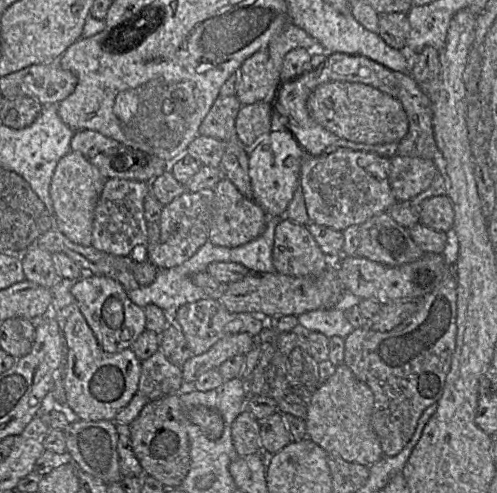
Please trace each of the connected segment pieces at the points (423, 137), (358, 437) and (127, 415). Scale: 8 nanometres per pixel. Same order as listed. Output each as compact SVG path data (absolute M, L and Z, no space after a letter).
M393 71L393 74L399 84L399 94L397 99L401 102L408 118L409 128L406 136L399 143L393 142L388 144L363 144L345 139L338 139L338 141L324 150L323 155L333 153L338 149L352 149L355 151L375 153L388 159L391 159L394 156L419 157L430 160L434 159L438 148L433 131L433 108L431 100L419 88L410 74L397 71Z
M343 363L311 398L304 420L307 437L328 454L337 454L345 461L369 467L384 456L371 425L373 406L374 394L370 387L358 380Z
M159 349L141 361L138 389L126 407L115 417L116 423L130 425L149 402L172 394L179 394L182 385L181 367L170 363Z

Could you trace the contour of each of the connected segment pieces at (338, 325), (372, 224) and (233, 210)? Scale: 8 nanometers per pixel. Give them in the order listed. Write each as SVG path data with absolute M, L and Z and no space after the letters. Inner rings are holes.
M343 306L308 311L297 316L299 330L320 332L328 339L339 336L345 339L355 329L347 320Z
M380 213L359 225L356 256L396 267L420 260L426 252L411 238L408 229L388 213Z
M222 178L214 187L212 220L208 241L215 246L238 247L262 234L266 226L266 213L253 199L244 197L228 179Z

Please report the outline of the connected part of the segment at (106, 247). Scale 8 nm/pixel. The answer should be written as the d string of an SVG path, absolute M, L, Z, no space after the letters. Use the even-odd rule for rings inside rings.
M107 179L94 211L92 247L116 256L139 254L148 243L144 217L144 199L148 192L148 182Z

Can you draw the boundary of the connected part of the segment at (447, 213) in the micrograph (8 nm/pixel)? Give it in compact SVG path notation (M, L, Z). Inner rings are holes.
M447 195L434 196L424 200L418 207L419 223L439 232L454 229L454 208Z

